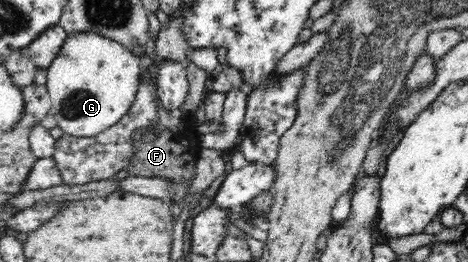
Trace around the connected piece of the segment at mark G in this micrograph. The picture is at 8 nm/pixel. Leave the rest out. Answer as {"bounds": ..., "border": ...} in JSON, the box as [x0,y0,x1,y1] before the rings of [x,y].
{"bounds":[47,32,140,138],"border":[[[91,32],[70,34],[47,69],[51,110],[63,134],[91,138],[117,124],[137,98],[140,56],[121,43]]]}

